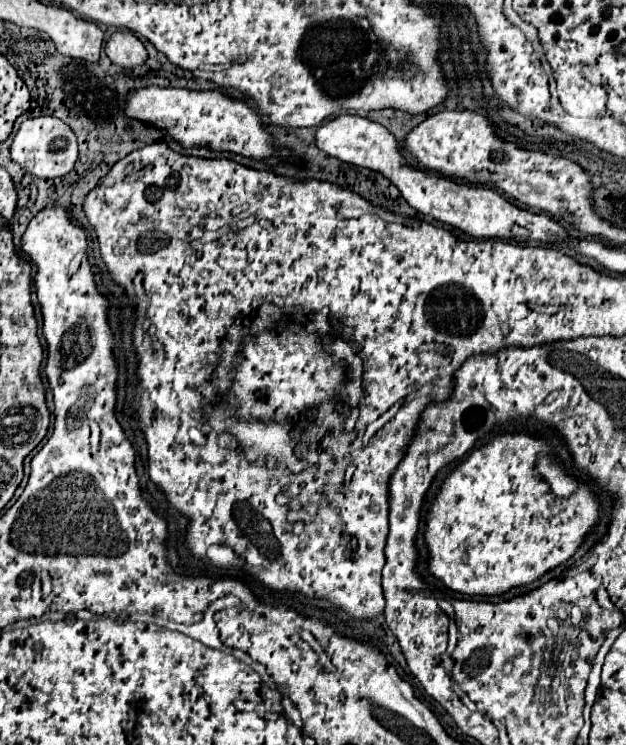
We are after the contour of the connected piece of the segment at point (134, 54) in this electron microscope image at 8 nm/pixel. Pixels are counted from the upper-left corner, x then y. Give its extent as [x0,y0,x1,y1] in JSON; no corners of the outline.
[106,32,148,68]

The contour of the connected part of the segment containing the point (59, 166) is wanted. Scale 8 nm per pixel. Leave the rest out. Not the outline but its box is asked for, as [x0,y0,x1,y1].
[14,116,78,178]

